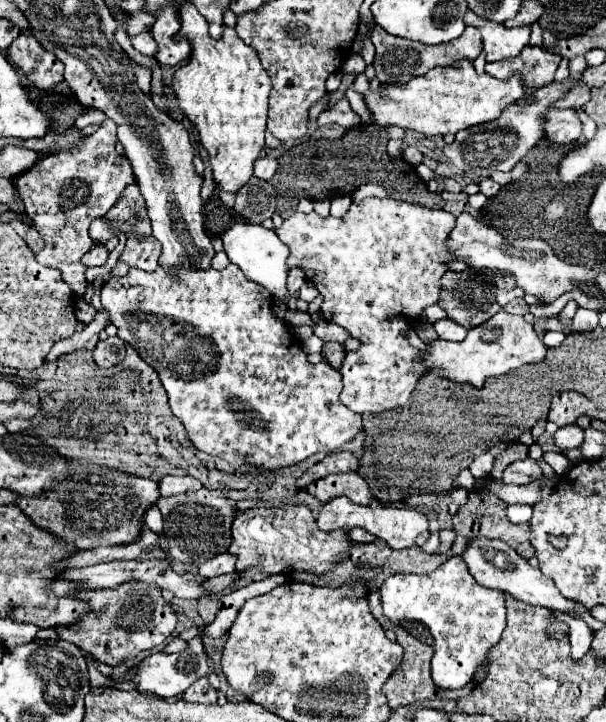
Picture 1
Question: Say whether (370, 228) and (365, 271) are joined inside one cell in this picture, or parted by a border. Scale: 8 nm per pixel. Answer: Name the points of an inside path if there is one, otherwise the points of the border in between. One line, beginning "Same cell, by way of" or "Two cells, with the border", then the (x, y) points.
Same cell, by way of (364, 250)

